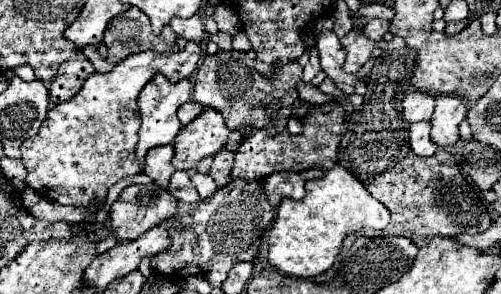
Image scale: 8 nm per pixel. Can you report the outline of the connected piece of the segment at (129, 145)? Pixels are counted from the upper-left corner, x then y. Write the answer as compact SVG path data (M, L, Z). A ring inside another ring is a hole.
M189 41L179 53L169 55L143 51L129 55L109 73L89 75L83 89L69 103L51 107L39 133L21 143L21 163L27 169L25 183L39 191L41 197L61 205L89 207L95 195L99 207L103 207L111 185L141 171L141 165L133 155L133 147L137 145L137 127L141 125L137 115L137 97L141 89L157 73L163 73L173 83L191 77L201 51L199 43Z

